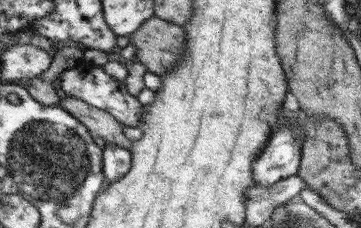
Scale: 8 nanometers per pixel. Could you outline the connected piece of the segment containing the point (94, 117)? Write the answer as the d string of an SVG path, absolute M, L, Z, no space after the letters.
M71 95L59 98L57 105L61 105L63 109L71 113L71 117L77 118L82 125L87 127L87 130L95 133L105 142L113 143L127 151L131 149L131 141L126 139L122 133L123 126L109 113L87 105L84 101L71 97Z

